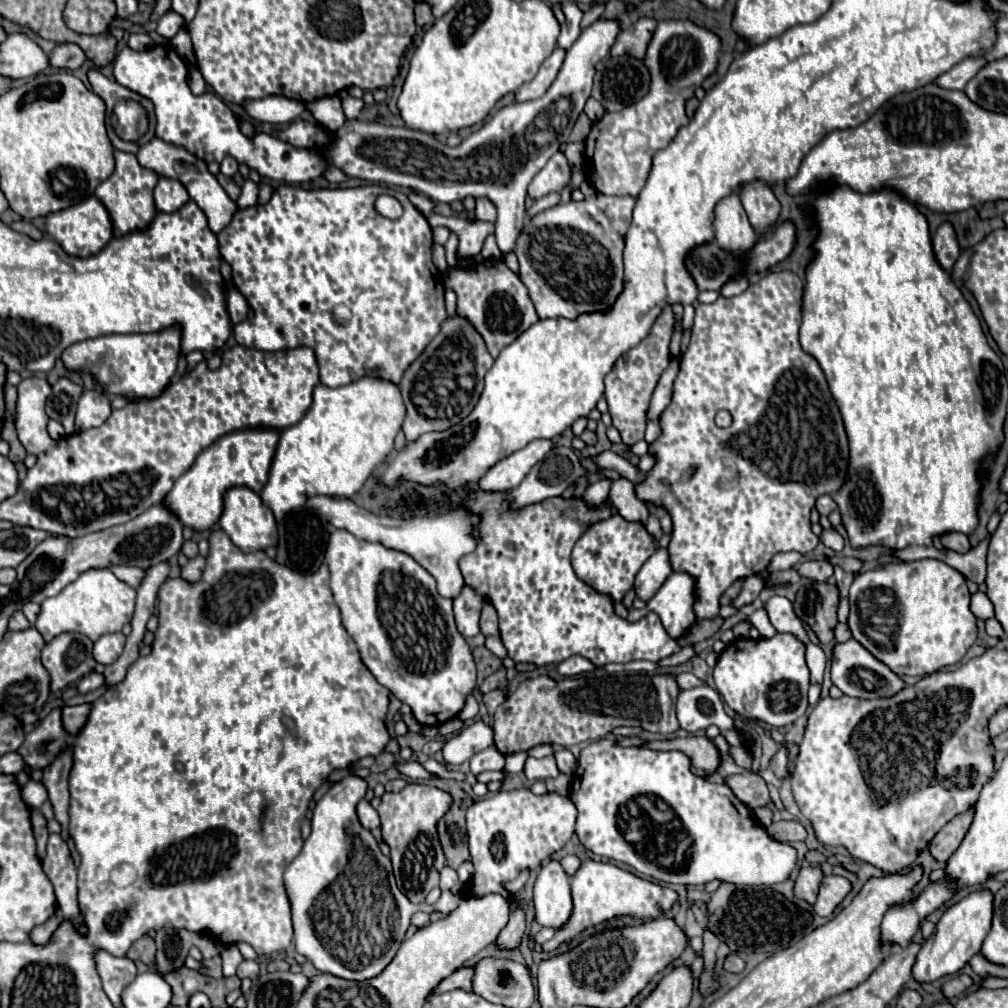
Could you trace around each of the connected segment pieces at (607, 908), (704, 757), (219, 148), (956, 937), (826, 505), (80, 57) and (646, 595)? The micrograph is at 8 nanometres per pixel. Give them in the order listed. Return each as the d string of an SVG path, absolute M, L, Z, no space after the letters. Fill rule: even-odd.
M586 860L586 862L582 862L580 870L572 876L572 900L574 900L574 912L572 912L568 924L564 928L560 928L550 942L546 942L542 946L544 952L556 950L560 944L570 944L582 930L604 924L606 920L612 920L618 916L658 918L658 916L666 914L668 910L672 910L672 906L678 902L678 894L672 888L642 880L636 874L622 870L614 864Z
M686 736L686 738L674 738L674 740L658 740L658 742L646 742L642 748L650 750L680 750L690 758L692 772L696 776L706 776L718 768L718 750L708 738L702 736Z
M124 46L114 60L116 82L138 92L154 104L157 119L155 133L162 140L188 148L192 154L200 156L208 164L222 162L226 156L232 156L240 164L246 164L248 168L260 172L260 176L288 184L308 182L324 172L326 162L314 150L298 150L282 142L280 138L264 132L246 136L240 130L240 120L226 106L226 102L210 92L194 96L188 88L186 76L188 66L172 46L154 46L142 52Z
M976 890L964 896L954 906L946 908L940 922L936 924L934 936L924 940L922 950L918 952L916 964L912 968L912 976L918 982L934 982L942 976L956 974L974 954L978 954L984 936L988 934L988 928L992 924L992 902L994 902L994 894L990 890Z
M820 496L820 500L816 502L816 510L818 510L822 516L828 516L828 514L832 514L834 510L838 510L838 504L832 500L832 496Z
M74 42L60 44L60 46L56 46L54 52L50 54L50 64L56 66L56 68L74 70L74 68L80 68L84 62L86 62L86 54L84 54L84 50L82 50L78 44L74 44Z
M664 548L656 550L636 574L636 582L634 582L636 596L648 602L664 584L664 580L670 576L670 572L672 570L668 568L668 552Z

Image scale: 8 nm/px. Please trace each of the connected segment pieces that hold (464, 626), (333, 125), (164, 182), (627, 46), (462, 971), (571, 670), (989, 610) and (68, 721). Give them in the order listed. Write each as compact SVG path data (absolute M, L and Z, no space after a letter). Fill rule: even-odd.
M464 586L460 596L454 600L456 626L464 638L472 638L480 632L478 618L480 618L482 604L484 604L484 598L476 596L476 592L472 592L472 588L468 588L468 586Z
M324 96L314 102L308 102L306 110L316 118L318 124L326 126L328 130L338 130L346 122L346 116L342 112L342 102L338 96Z
M160 178L154 188L154 204L160 212L176 212L190 200L186 188L178 180Z
M644 18L644 20L638 20L634 26L622 30L612 46L612 56L628 54L632 58L642 58L654 28L656 28L656 20Z
M464 966L464 968L458 968L454 970L454 974L450 974L448 978L444 978L434 990L432 994L444 994L444 992L450 992L450 990L466 990L466 992L472 992L472 976L474 976L474 966Z
M572 656L572 658L558 664L558 672L564 674L564 676L576 676L576 674L582 674L582 672L590 672L594 668L596 666L590 660L584 660L582 656Z
M982 592L972 594L972 604L970 604L970 608L972 608L972 614L974 614L976 618L980 618L980 620L988 620L988 618L994 616L994 606L992 606L992 602L988 600L988 596L982 594Z
M88 702L76 704L76 706L62 706L62 726L64 726L66 734L70 734L70 736L80 734L80 730L88 722L90 708L92 708L92 704L88 704Z

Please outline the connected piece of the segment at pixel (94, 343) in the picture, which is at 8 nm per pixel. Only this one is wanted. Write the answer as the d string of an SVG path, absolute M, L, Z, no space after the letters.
M176 324L144 336L136 336L136 334L98 336L68 346L62 352L62 362L70 370L82 370L92 374L104 386L108 396L124 394L130 398L142 398L142 396L154 398L164 390L168 380L176 372L176 364L180 356L180 340L182 340L182 330Z

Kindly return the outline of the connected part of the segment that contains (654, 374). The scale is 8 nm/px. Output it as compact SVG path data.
M666 308L660 318L656 320L656 324L652 326L650 334L636 346L632 348L632 352L626 352L612 368L612 372L606 376L606 400L608 400L608 408L610 408L610 416L614 422L614 428L620 432L622 436L622 444L626 446L634 446L638 440L644 438L644 428L646 428L646 412L648 412L648 404L650 404L650 396L654 392L654 386L660 378L660 374L666 370L668 362L670 362L670 352L668 352L668 344L670 344L670 336L672 336L672 310Z

